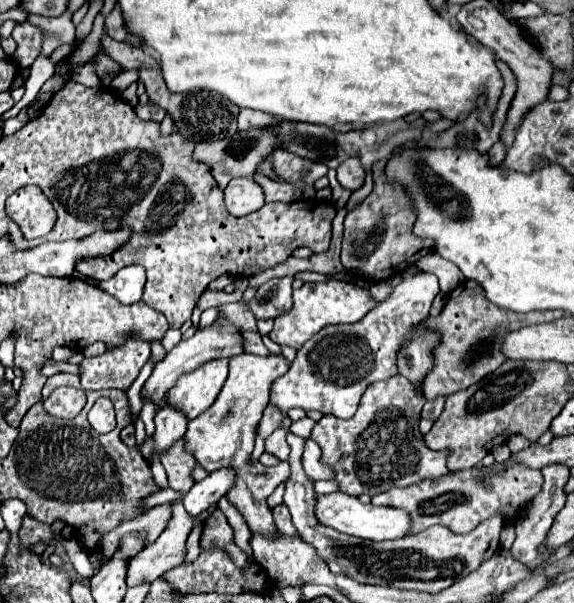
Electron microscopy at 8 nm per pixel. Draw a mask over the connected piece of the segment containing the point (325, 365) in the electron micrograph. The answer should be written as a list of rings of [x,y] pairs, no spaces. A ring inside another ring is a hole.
[[[418,273],[414,277],[406,275],[404,281],[358,323],[324,327],[318,335],[306,341],[296,353],[288,373],[278,377],[270,389],[270,405],[280,409],[284,415],[282,427],[290,427],[288,409],[292,407],[300,407],[304,411],[318,409],[320,413],[350,419],[350,415],[356,413],[358,401],[368,385],[398,373],[396,351],[408,337],[410,327],[428,317],[430,305],[440,291],[436,283],[436,277],[430,273]]]

